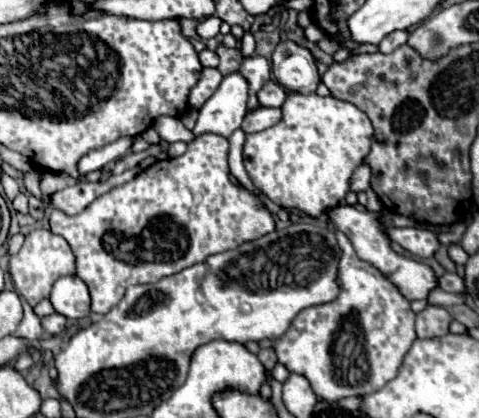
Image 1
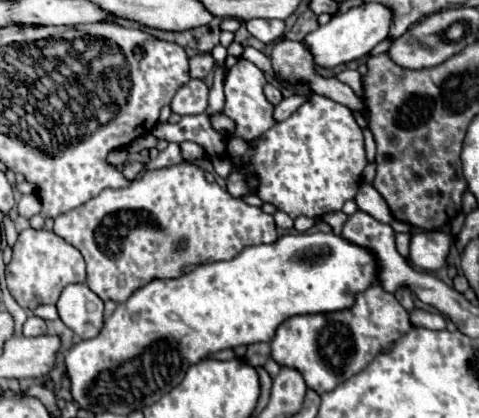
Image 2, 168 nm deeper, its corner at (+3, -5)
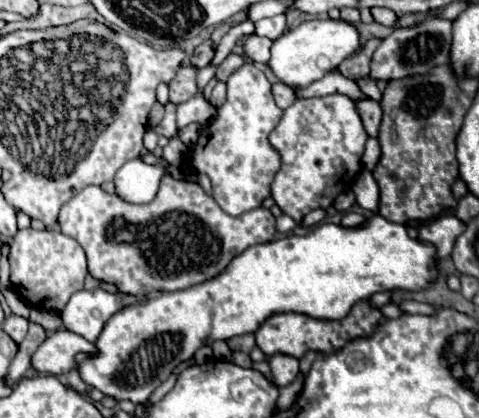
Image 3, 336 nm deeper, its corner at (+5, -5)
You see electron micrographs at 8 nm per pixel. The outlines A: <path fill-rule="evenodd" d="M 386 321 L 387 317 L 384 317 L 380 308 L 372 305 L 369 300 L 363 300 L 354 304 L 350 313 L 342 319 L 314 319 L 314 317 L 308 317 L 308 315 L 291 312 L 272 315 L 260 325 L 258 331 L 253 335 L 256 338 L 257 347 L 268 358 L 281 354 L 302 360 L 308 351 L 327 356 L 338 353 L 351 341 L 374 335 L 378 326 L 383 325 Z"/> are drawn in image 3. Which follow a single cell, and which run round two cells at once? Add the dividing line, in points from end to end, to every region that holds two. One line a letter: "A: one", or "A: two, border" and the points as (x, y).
A: one

